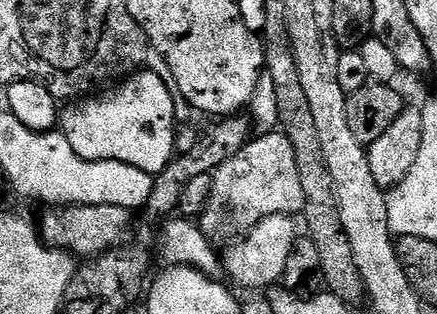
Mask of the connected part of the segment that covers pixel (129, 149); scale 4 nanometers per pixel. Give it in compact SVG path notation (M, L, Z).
M142 68L113 88L67 105L70 107L67 110L65 107L60 114L60 132L72 144L72 152L86 162L123 162L156 176L176 157L175 101L172 87L164 84L160 76Z

